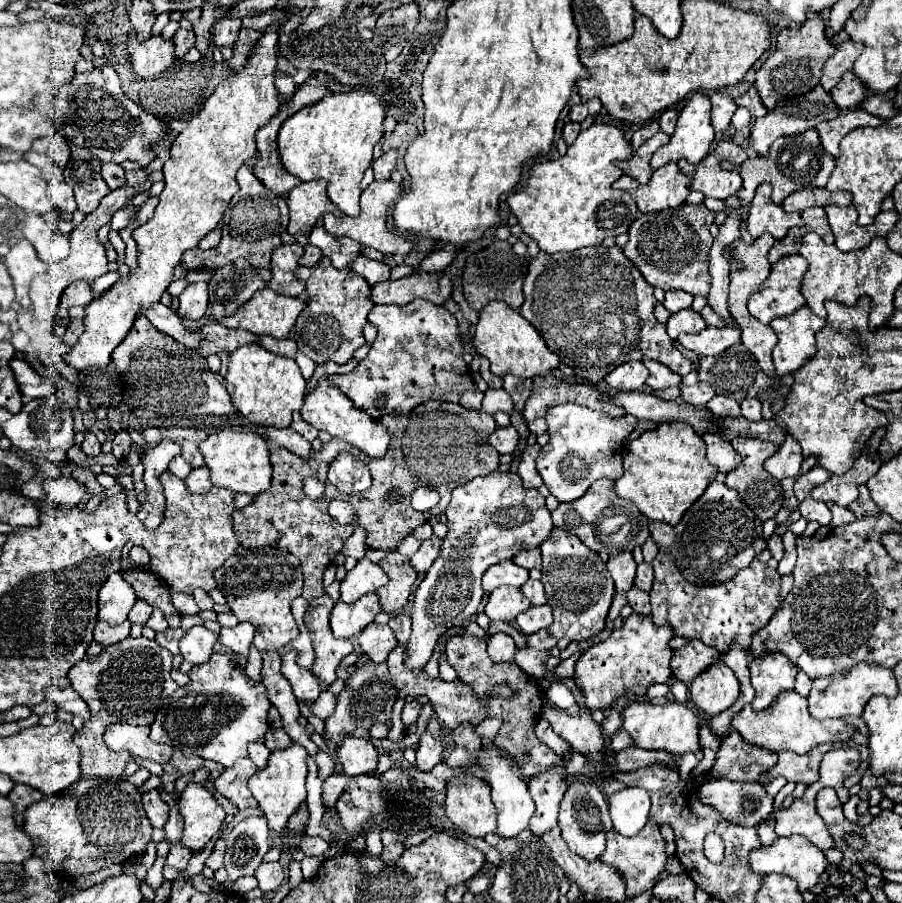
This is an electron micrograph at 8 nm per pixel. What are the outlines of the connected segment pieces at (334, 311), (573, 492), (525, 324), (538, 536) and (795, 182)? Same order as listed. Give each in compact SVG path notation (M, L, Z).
M322 256L318 266L306 270L304 282L308 306L296 322L298 348L316 364L346 364L352 354L364 346L362 328L366 326L366 316L374 306L370 300L370 286L364 282L364 278L360 278L360 274L334 268L328 256Z
M562 404L548 410L546 420L550 442L540 450L536 468L550 494L554 494L558 502L578 500L600 478L616 480L622 476L622 446L638 422L634 416L610 418L604 412L578 404Z
M490 302L480 312L480 320L474 332L474 348L478 348L478 352L490 360L490 372L498 376L546 376L552 368L560 364L560 358L552 350L548 350L546 342L540 338L540 334L536 334L536 328L518 310L504 306L504 302Z
M494 472L474 478L452 492L452 500L444 510L448 518L448 534L442 540L442 552L426 572L426 578L414 592L412 604L412 636L408 640L406 666L414 672L422 670L430 660L434 646L448 628L466 624L484 598L482 574L504 558L512 558L522 548L540 546L554 528L544 496L536 488L524 488L518 474Z
M815 128L798 134L798 136L783 136L773 142L770 146L770 154L766 158L764 156L750 156L746 162L740 164L740 174L744 178L744 184L738 192L738 196L744 200L744 208L748 208L754 190L762 182L768 182L774 188L772 200L776 204L782 204L782 200L788 194L804 188L806 182L810 188L826 186L832 170L834 170L834 158L830 154L826 154L824 148L820 146L820 138L818 138Z

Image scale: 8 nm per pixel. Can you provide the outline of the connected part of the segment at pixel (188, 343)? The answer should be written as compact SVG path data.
M158 302L156 306L152 306L152 310L144 310L144 316L152 322L152 326L156 326L160 332L172 336L174 340L182 342L186 348L194 348L200 344L200 336L194 332L188 332L182 326L178 314L172 312L168 306Z

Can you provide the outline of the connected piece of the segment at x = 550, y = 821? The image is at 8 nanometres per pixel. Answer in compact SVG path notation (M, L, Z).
M550 768L548 772L532 776L528 780L528 788L536 802L536 812L530 820L530 830L542 836L544 832L548 832L558 824L556 822L558 806L568 788L568 780L564 778L562 772L558 772L556 768Z

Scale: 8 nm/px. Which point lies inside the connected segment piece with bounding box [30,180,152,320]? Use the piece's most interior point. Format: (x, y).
(87, 260)

